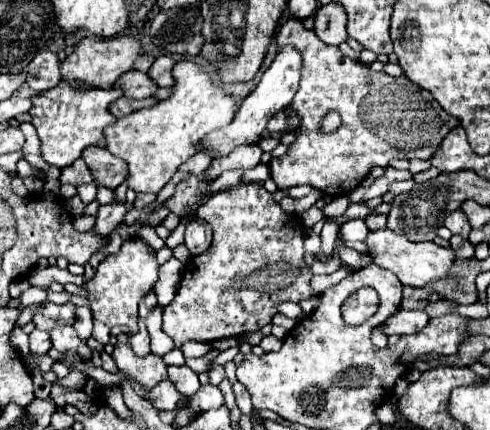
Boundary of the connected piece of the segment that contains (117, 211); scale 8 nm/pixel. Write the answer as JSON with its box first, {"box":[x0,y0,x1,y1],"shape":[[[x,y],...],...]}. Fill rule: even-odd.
{"box":[95,204,127,238],"shape":[[[107,204],[107,206],[99,206],[99,214],[97,214],[97,222],[95,222],[95,232],[101,236],[101,238],[107,238],[115,228],[117,224],[123,222],[123,216],[125,216],[127,208],[125,204]]]}

